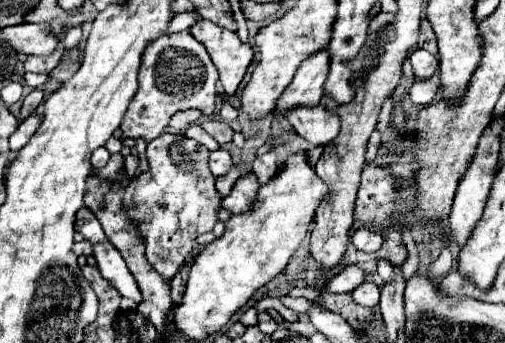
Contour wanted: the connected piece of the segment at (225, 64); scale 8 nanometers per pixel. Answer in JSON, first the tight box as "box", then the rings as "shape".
{"box":[190,21,254,95],"shape":[[[198,21],[190,33],[208,49],[218,73],[220,83],[228,95],[238,91],[248,65],[254,59],[254,51],[248,43],[242,43],[234,31],[222,29],[212,21]]]}

